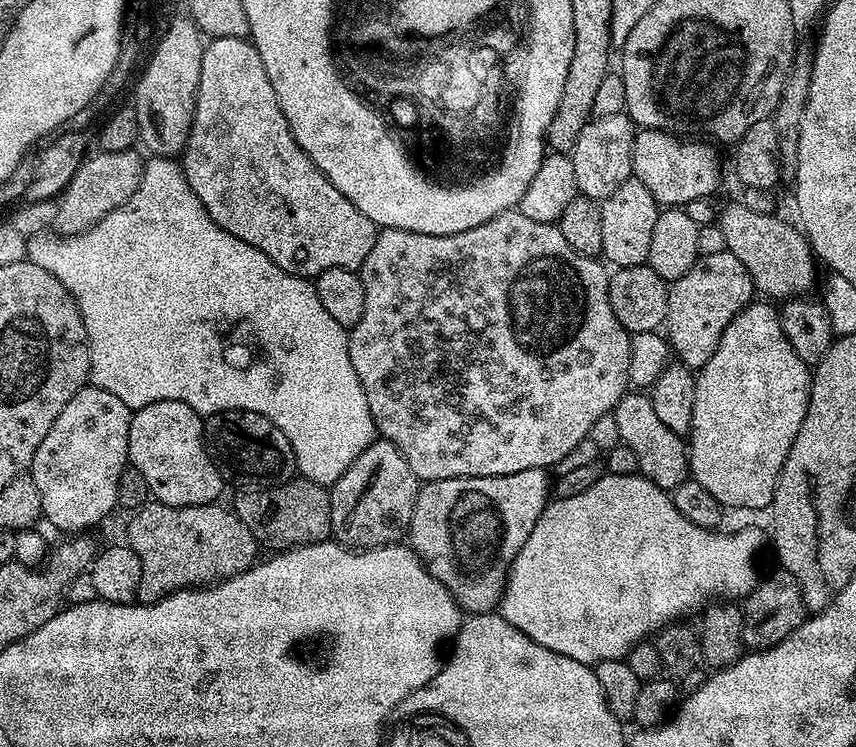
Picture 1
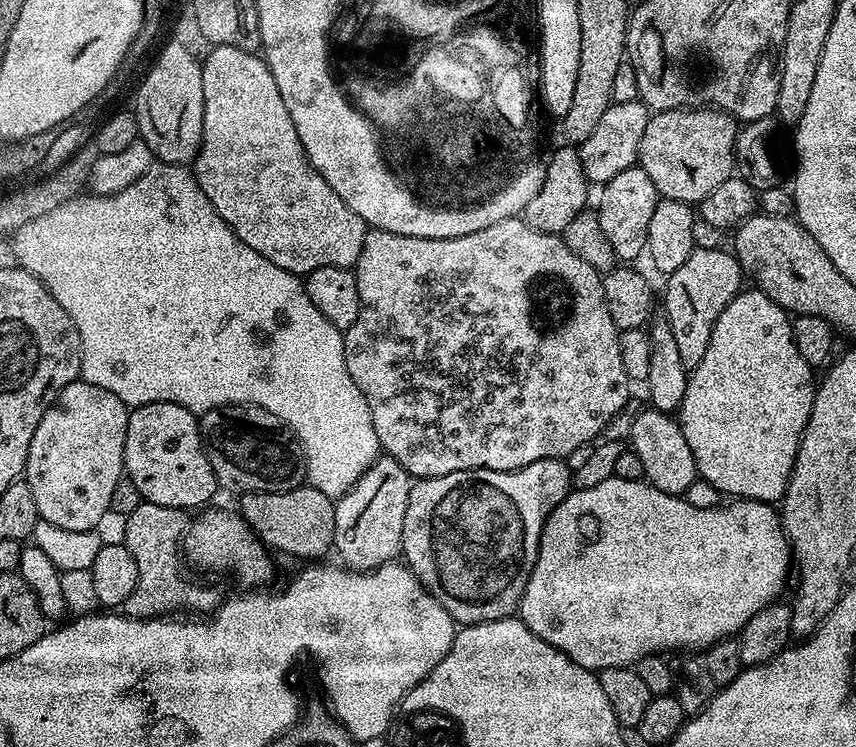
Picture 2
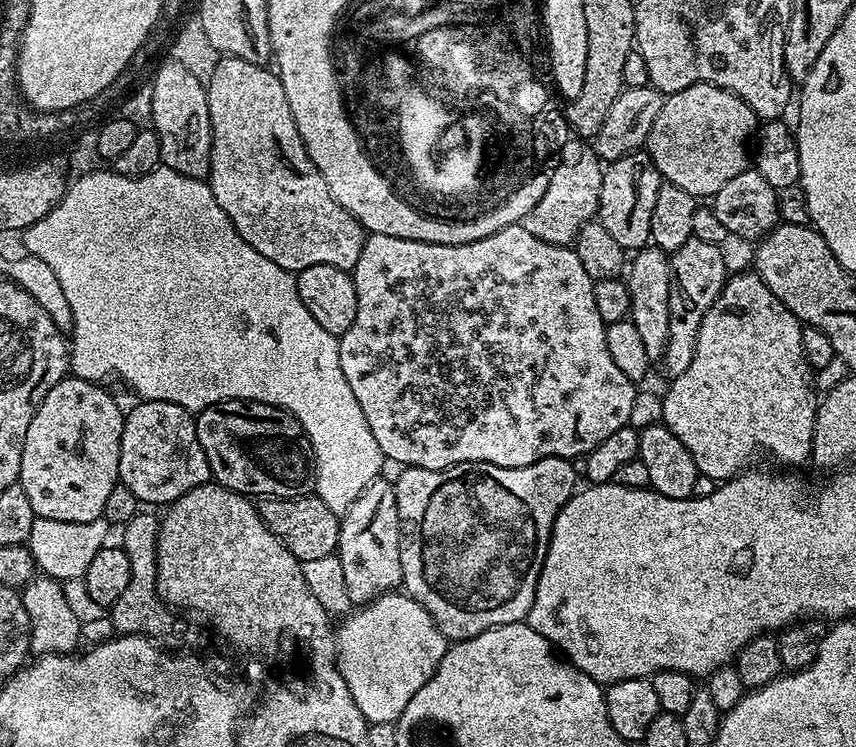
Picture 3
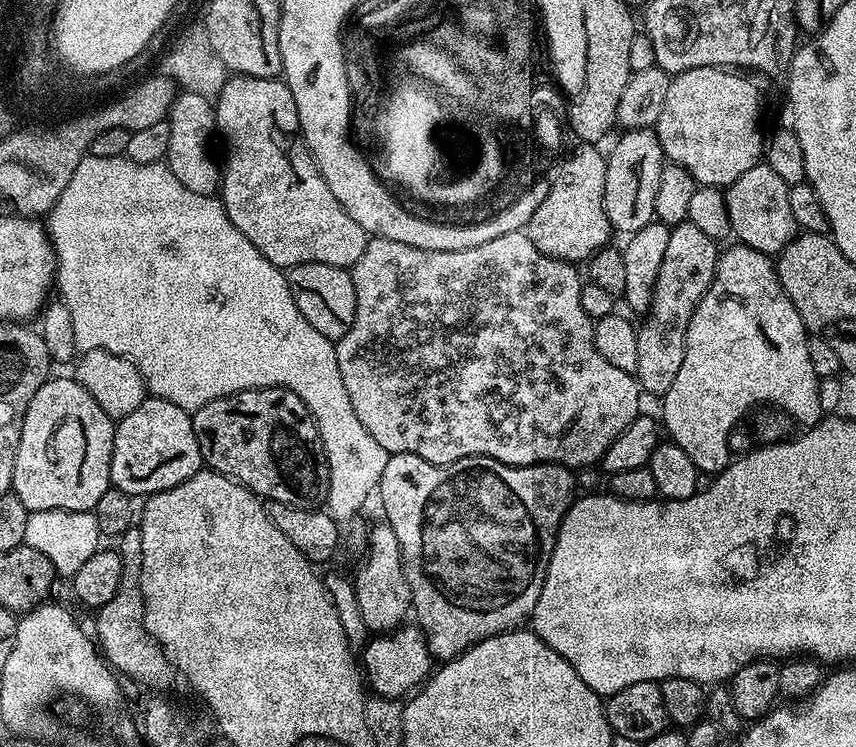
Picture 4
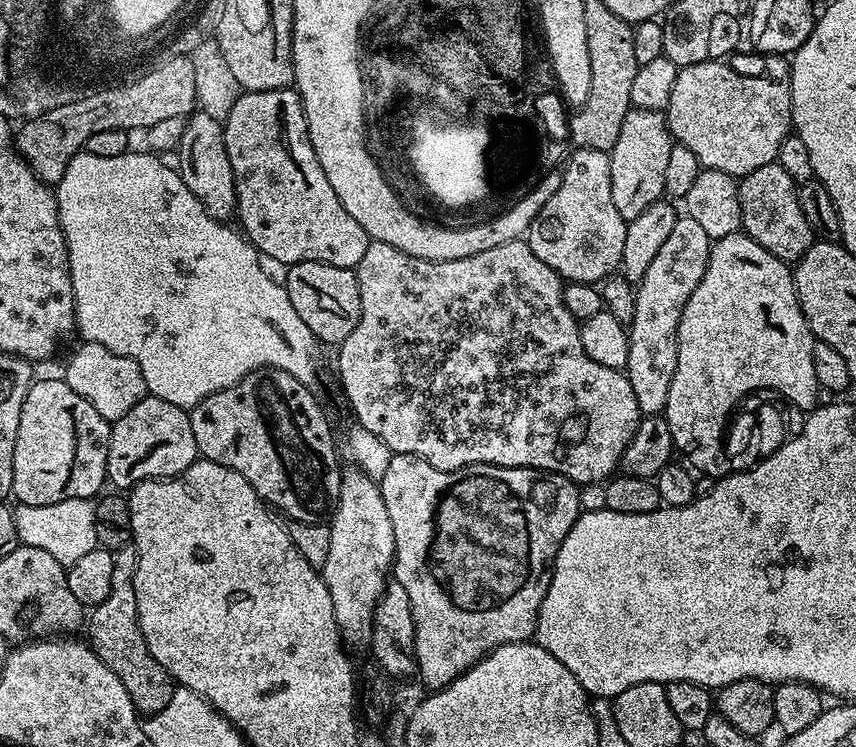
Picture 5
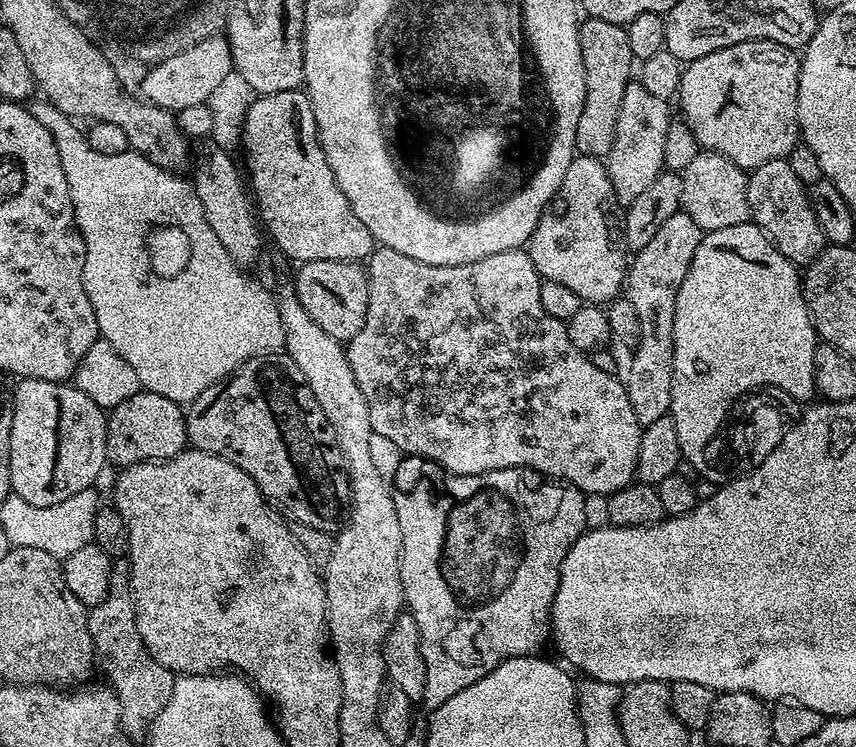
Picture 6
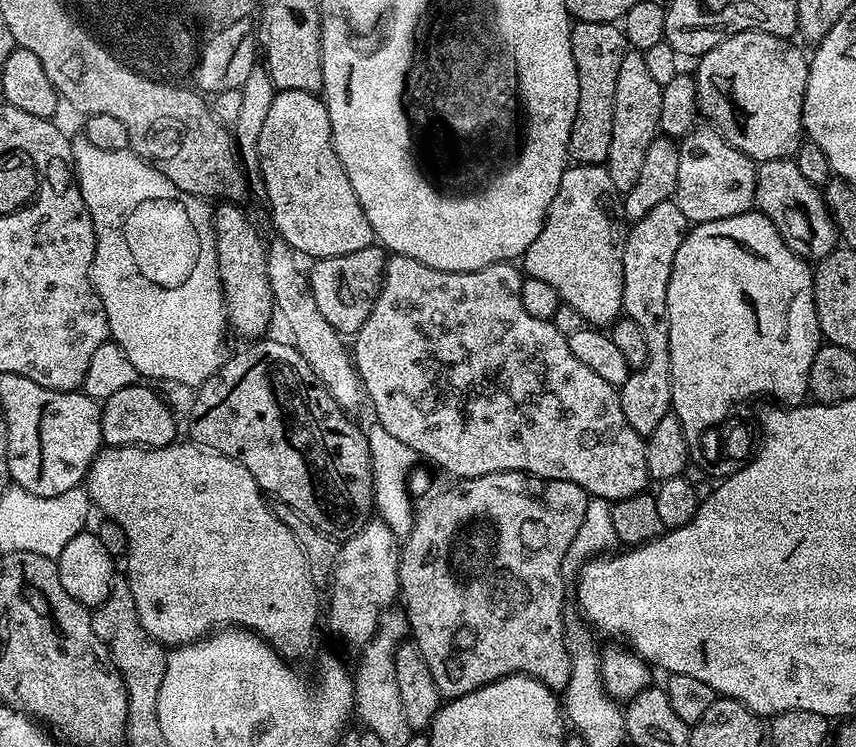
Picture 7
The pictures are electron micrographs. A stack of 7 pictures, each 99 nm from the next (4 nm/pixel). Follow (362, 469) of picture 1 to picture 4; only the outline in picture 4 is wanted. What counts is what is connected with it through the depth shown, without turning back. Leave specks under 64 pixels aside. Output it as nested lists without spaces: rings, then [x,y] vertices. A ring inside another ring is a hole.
[[[386,522],[379,523],[373,526],[372,533],[368,536],[368,549],[364,552],[364,561],[356,572],[356,578],[351,581],[357,596],[358,611],[372,634],[399,625],[403,621],[400,619],[403,618],[404,611],[407,613],[412,607],[412,591],[404,577],[404,563],[398,538]]]

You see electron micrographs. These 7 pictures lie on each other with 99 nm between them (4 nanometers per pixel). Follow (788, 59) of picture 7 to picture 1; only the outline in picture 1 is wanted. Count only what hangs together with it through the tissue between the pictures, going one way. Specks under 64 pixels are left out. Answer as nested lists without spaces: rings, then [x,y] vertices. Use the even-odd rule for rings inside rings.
[[[642,128],[637,131],[632,147],[632,176],[654,194],[657,204],[683,206],[694,202],[694,198],[713,195],[720,180],[720,160],[715,150],[708,142],[689,142],[671,132]]]

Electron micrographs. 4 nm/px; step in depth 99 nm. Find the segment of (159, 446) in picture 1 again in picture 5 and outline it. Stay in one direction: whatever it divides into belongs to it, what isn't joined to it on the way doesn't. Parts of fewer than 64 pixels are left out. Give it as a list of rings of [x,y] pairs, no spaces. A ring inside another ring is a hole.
[[[147,395],[137,402],[111,425],[111,430],[107,483],[116,490],[130,490],[143,480],[180,476],[198,458],[189,413],[171,402],[162,402],[157,396]]]

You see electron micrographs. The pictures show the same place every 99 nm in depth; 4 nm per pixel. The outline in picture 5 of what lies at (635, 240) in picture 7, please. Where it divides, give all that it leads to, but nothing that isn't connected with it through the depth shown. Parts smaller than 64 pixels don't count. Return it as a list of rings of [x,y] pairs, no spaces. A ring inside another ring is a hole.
[[[687,214],[681,215],[658,255],[650,261],[646,274],[642,274],[639,284],[635,285],[634,318],[627,325],[630,354],[623,371],[630,382],[630,390],[634,390],[638,410],[644,416],[659,416],[666,406],[670,382],[674,382],[674,370],[678,366],[678,322],[690,294],[694,294],[694,286],[698,286],[702,274],[706,274],[712,246],[713,241],[702,231],[702,226]]]

